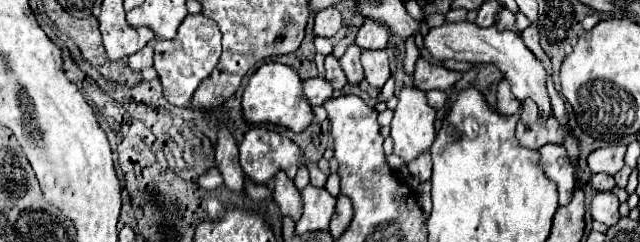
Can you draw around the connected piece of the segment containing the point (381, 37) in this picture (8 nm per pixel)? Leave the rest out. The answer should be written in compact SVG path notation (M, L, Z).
M367 18L357 32L355 44L361 50L383 50L387 48L387 38L389 38L389 28Z

